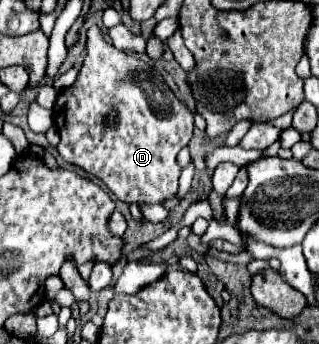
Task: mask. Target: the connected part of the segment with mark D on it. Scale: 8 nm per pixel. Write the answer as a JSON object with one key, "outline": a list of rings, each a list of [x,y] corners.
{"outline":[[[94,26],[88,30],[88,44],[86,44],[86,58],[84,58],[84,64],[80,68],[80,76],[78,80],[64,88],[60,94],[58,94],[58,100],[56,100],[56,108],[54,108],[54,126],[58,128],[58,134],[60,134],[60,144],[58,144],[58,152],[60,156],[68,162],[68,164],[76,164],[80,166],[82,170],[86,170],[88,174],[96,176],[98,180],[102,180],[114,194],[116,198],[120,198],[122,202],[126,204],[140,204],[140,202],[146,202],[146,204],[162,204],[166,198],[174,198],[176,196],[176,190],[178,190],[178,176],[180,176],[180,166],[176,164],[176,156],[178,152],[188,146],[190,138],[192,138],[192,130],[194,130],[194,114],[192,110],[174,96],[174,92],[168,88],[168,84],[164,82],[162,74],[156,72],[150,64],[146,64],[144,60],[136,58],[136,56],[128,56],[120,50],[116,50],[112,44],[108,44],[102,36],[102,32]]]}

